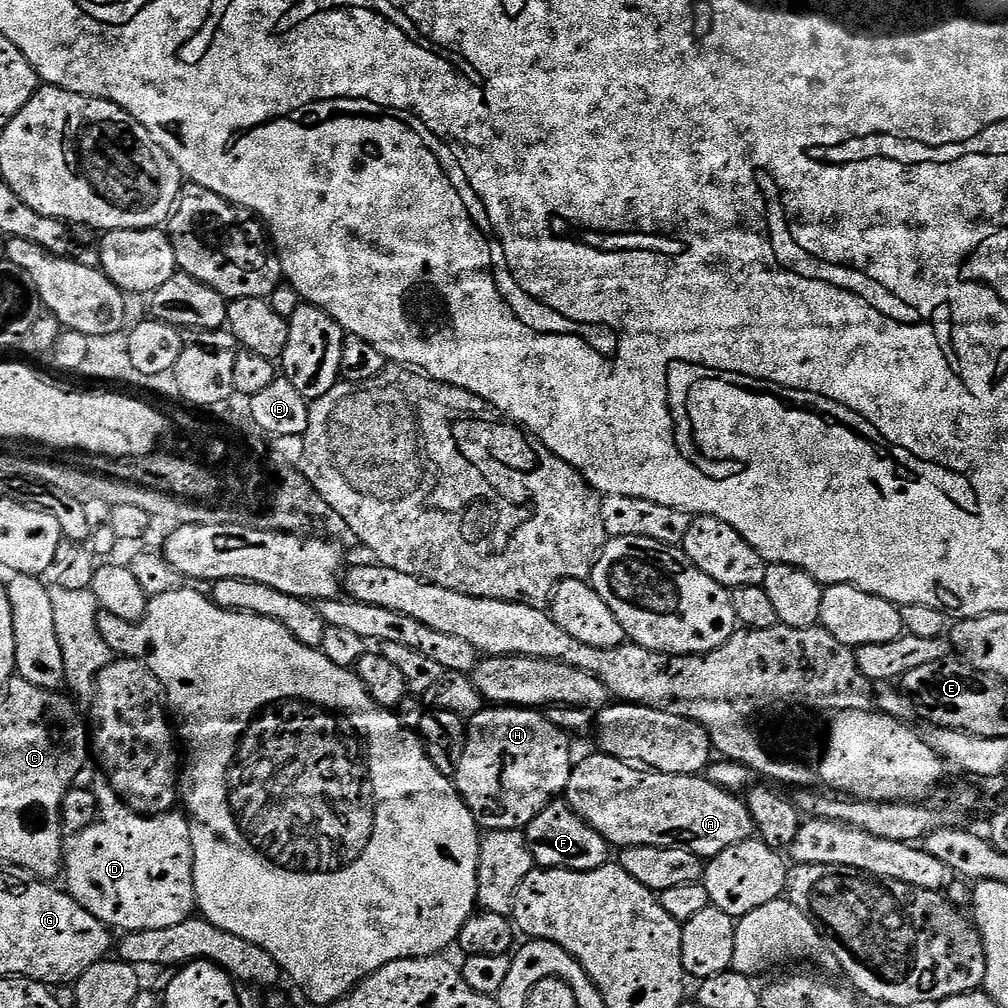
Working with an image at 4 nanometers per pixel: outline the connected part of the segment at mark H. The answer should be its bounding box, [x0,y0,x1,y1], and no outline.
[454,706,574,830]

